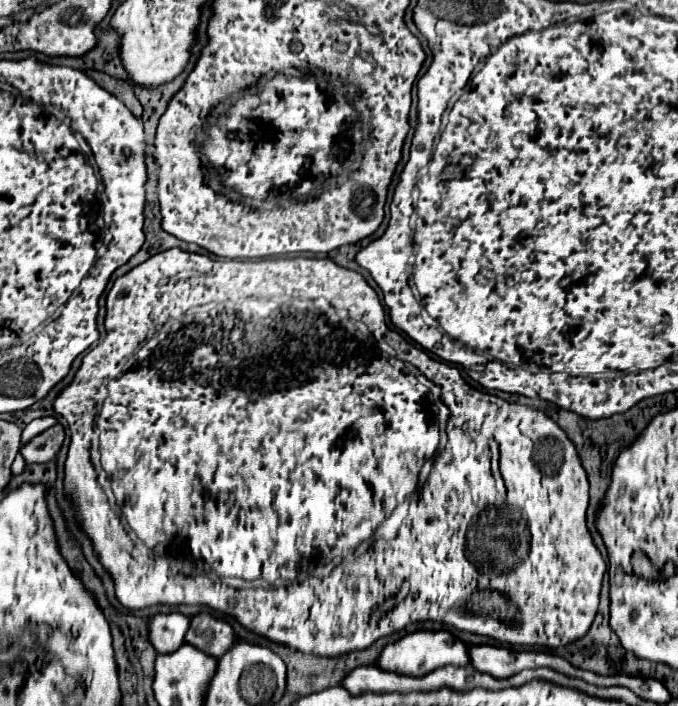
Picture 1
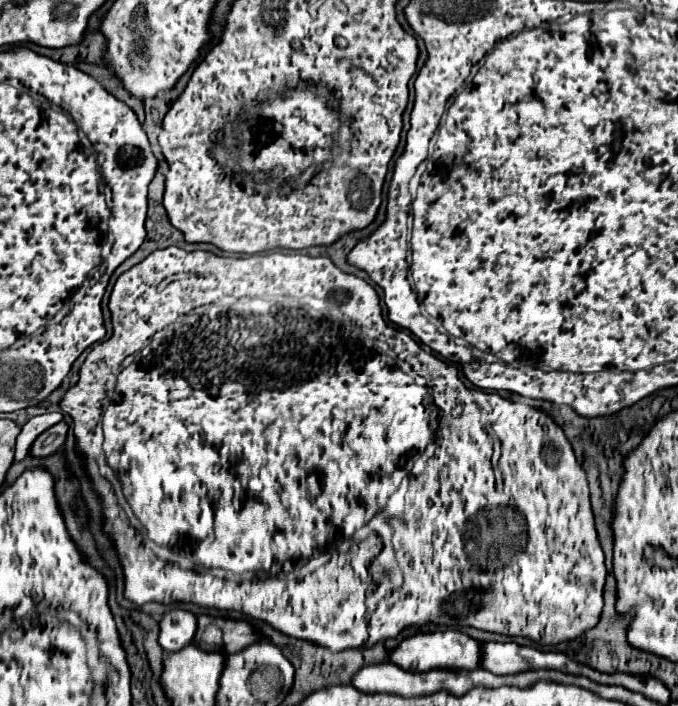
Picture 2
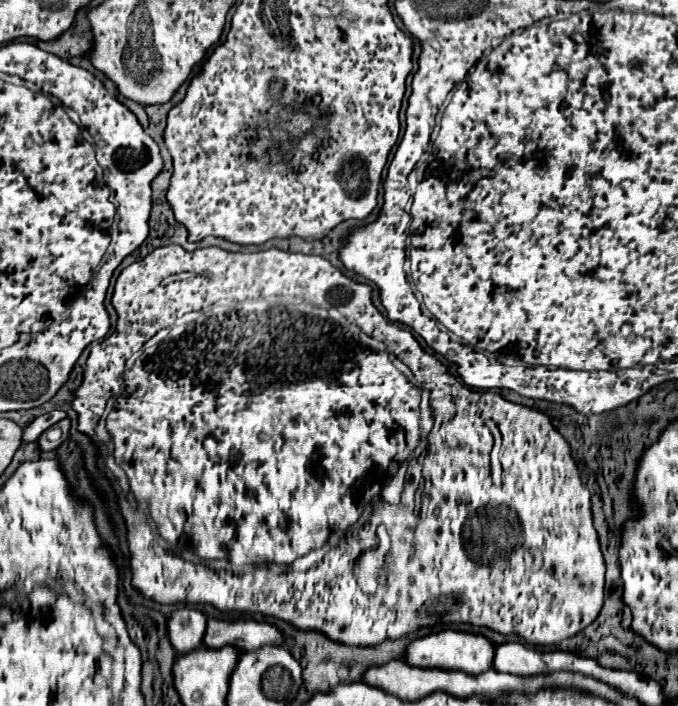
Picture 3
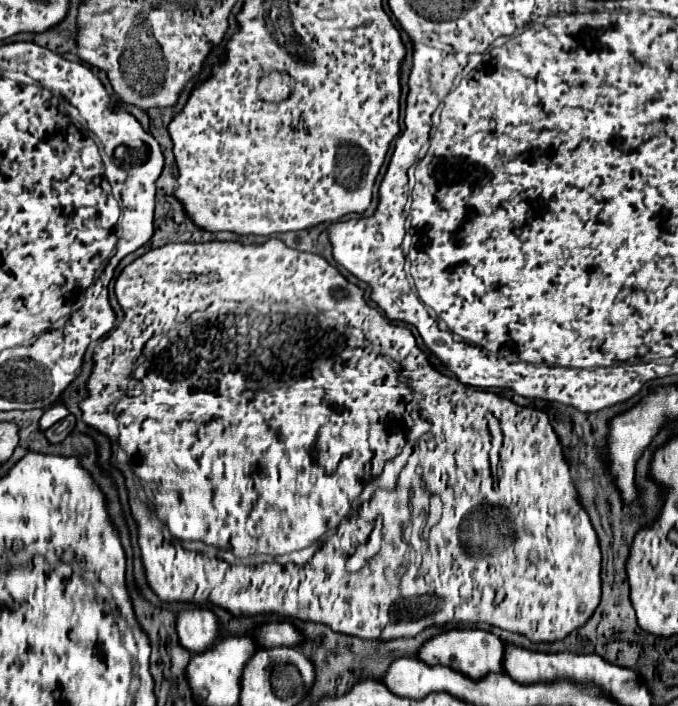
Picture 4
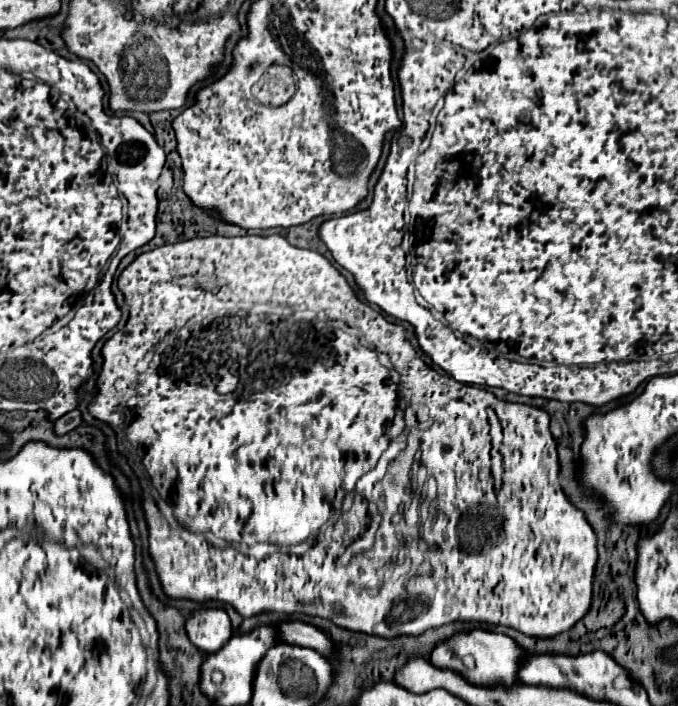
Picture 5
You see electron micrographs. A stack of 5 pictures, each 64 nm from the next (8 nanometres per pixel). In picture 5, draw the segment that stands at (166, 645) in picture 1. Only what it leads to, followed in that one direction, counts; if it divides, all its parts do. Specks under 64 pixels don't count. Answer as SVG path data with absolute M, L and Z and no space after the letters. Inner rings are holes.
M208 608L194 612L186 620L186 632L188 632L188 640L192 640L196 648L210 654L220 650L230 640L232 626L224 610Z

